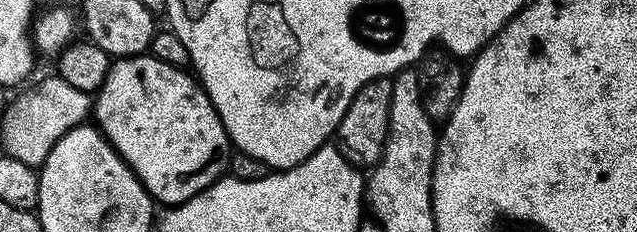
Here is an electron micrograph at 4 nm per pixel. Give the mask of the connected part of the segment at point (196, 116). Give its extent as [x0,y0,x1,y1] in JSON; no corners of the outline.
[94,53,234,205]

